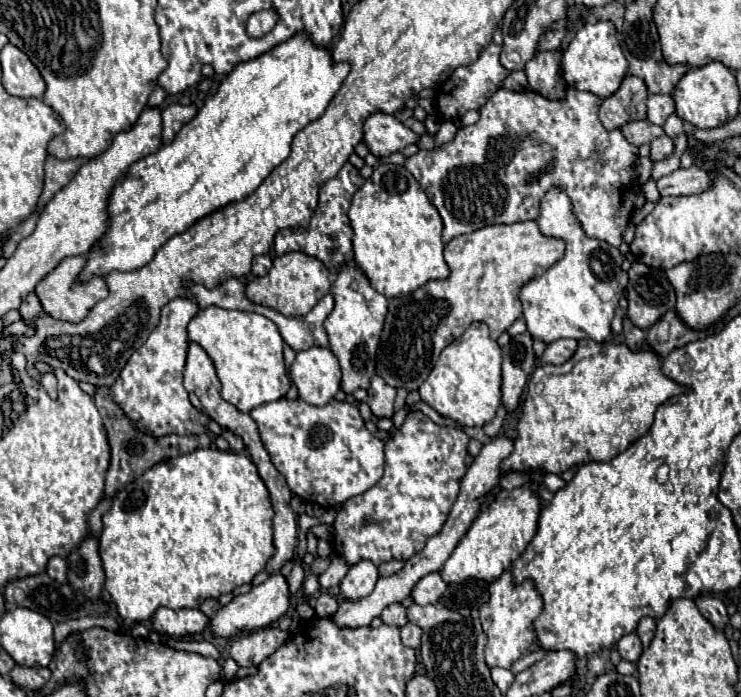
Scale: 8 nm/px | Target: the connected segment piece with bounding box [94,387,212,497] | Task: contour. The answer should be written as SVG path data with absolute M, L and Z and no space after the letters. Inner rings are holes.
M98 387L98 393L94 395L94 403L104 419L104 427L108 431L108 441L112 449L112 459L110 459L110 471L106 477L106 497L114 497L126 483L138 479L148 467L156 465L164 457L176 457L176 455L186 455L188 451L196 451L202 447L210 447L212 439L210 435L192 435L192 437L180 437L180 435L166 435L162 439L152 439L150 435L142 435L132 423L126 419L124 411L110 399L108 387Z

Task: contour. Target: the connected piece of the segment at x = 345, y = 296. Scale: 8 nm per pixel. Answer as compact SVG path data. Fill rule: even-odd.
M344 265L340 269L338 279L332 283L332 295L334 295L336 305L334 305L332 313L326 317L324 327L326 327L328 339L330 339L330 351L336 355L336 359L342 367L342 389L346 393L354 393L354 389L358 389L358 387L366 389L370 385L372 375L376 373L376 349L378 349L384 317L388 311L388 301L384 295L380 295L376 289L372 289L370 279L364 275L364 271L360 271L358 267L352 267L352 265Z

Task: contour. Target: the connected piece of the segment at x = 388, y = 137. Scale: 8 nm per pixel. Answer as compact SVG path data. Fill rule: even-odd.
M378 111L364 121L364 143L376 157L404 151L410 143L416 143L416 139L418 135L404 127L394 115Z

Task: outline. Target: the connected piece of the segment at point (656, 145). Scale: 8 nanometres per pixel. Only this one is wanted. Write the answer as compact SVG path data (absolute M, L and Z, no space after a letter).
M662 135L662 137L656 137L652 143L650 143L650 159L652 161L662 161L666 157L670 157L674 145L672 145L672 139L668 135Z

